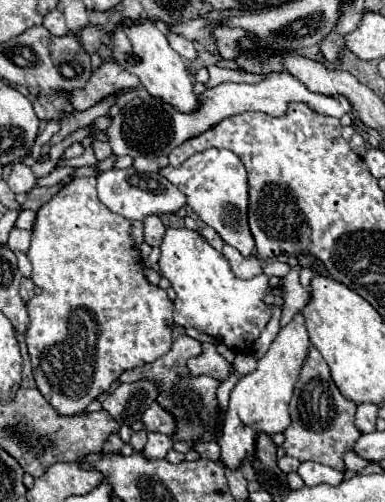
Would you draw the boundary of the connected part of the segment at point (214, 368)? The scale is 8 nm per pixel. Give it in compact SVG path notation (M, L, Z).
M203 342L201 348L203 348L201 354L197 354L197 356L187 360L187 366L189 366L191 374L193 376L209 374L209 376L213 376L217 380L225 380L231 374L233 366L215 350L215 344Z

